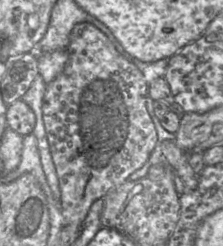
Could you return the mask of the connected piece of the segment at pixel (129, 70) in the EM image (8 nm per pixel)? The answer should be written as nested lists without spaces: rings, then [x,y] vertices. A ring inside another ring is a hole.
[[[88,22],[76,24],[70,33],[70,41],[67,52],[69,57],[64,69],[53,81],[46,84],[46,91],[43,98],[42,109],[43,122],[53,163],[55,165],[56,173],[59,180],[59,187],[61,192],[60,206],[62,216],[64,218],[64,226],[82,226],[92,204],[96,200],[103,199],[111,190],[128,180],[132,173],[140,169],[148,161],[151,153],[157,146],[158,135],[146,106],[146,98],[148,96],[148,83],[146,82],[142,72],[137,68],[137,66],[125,59],[117,51],[114,44],[101,30]]]

